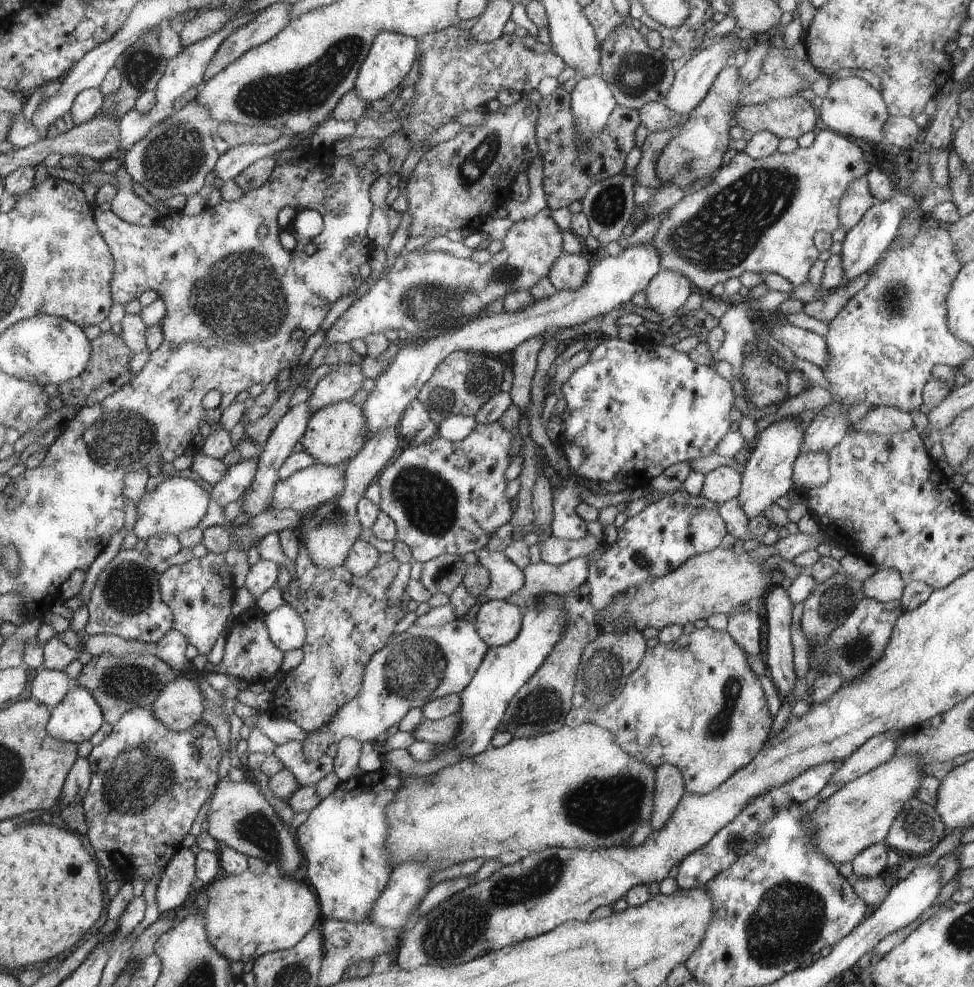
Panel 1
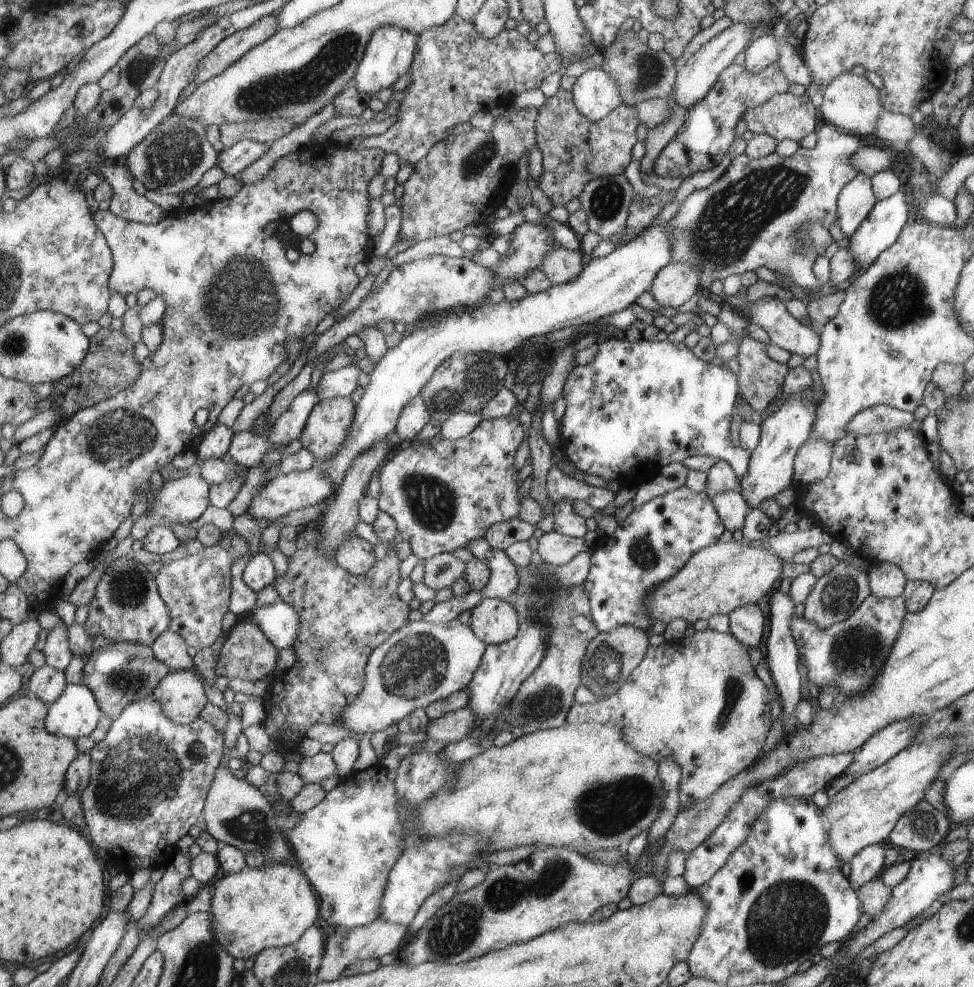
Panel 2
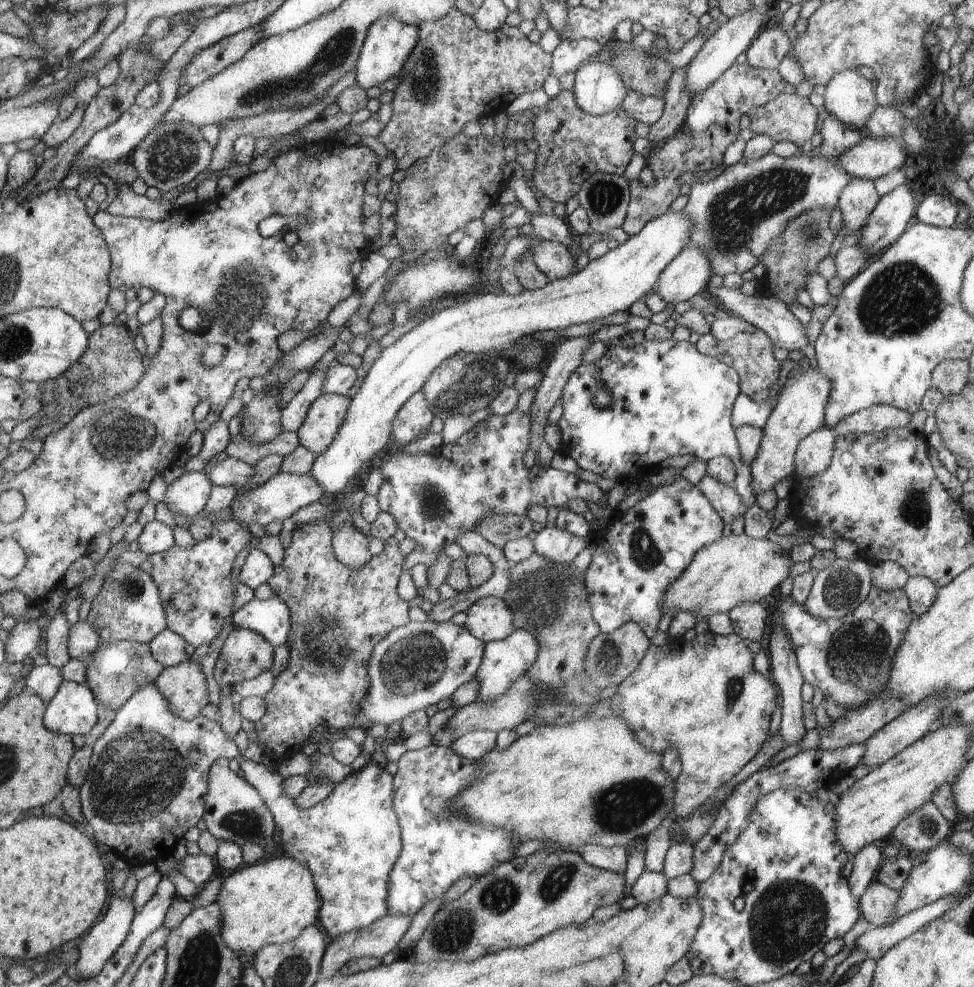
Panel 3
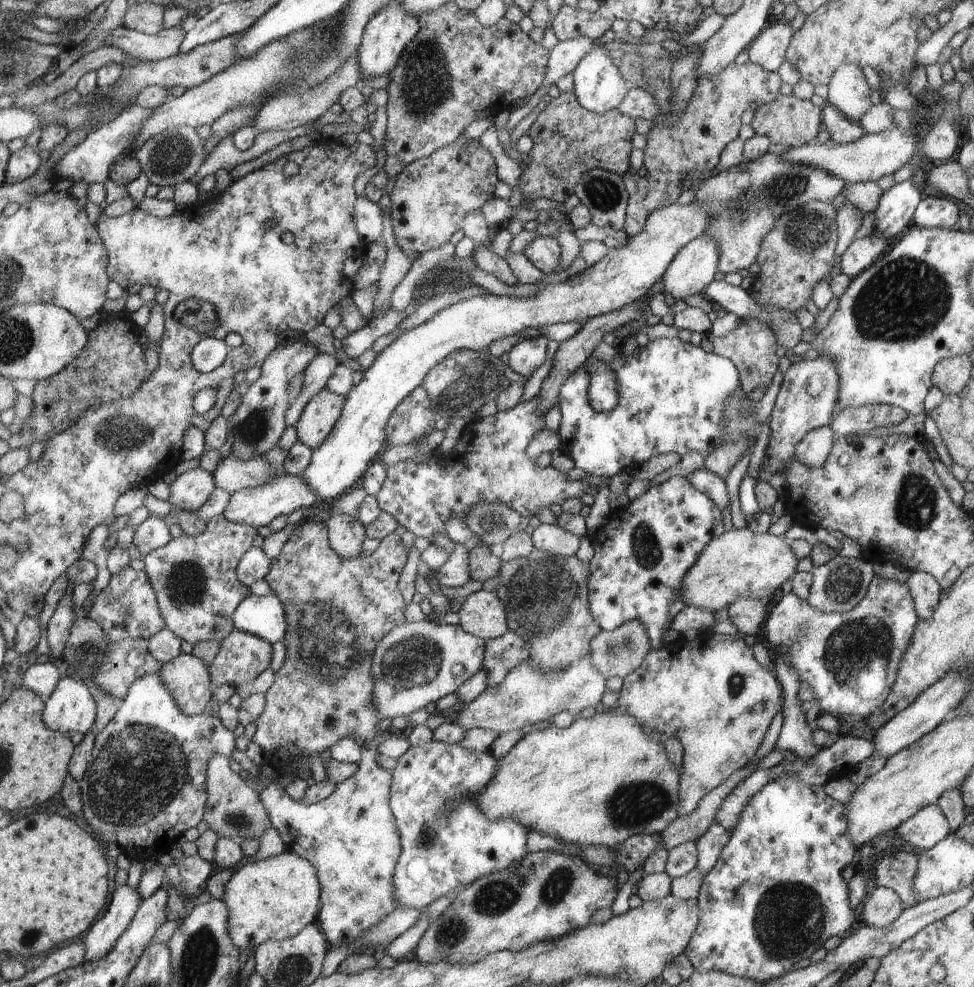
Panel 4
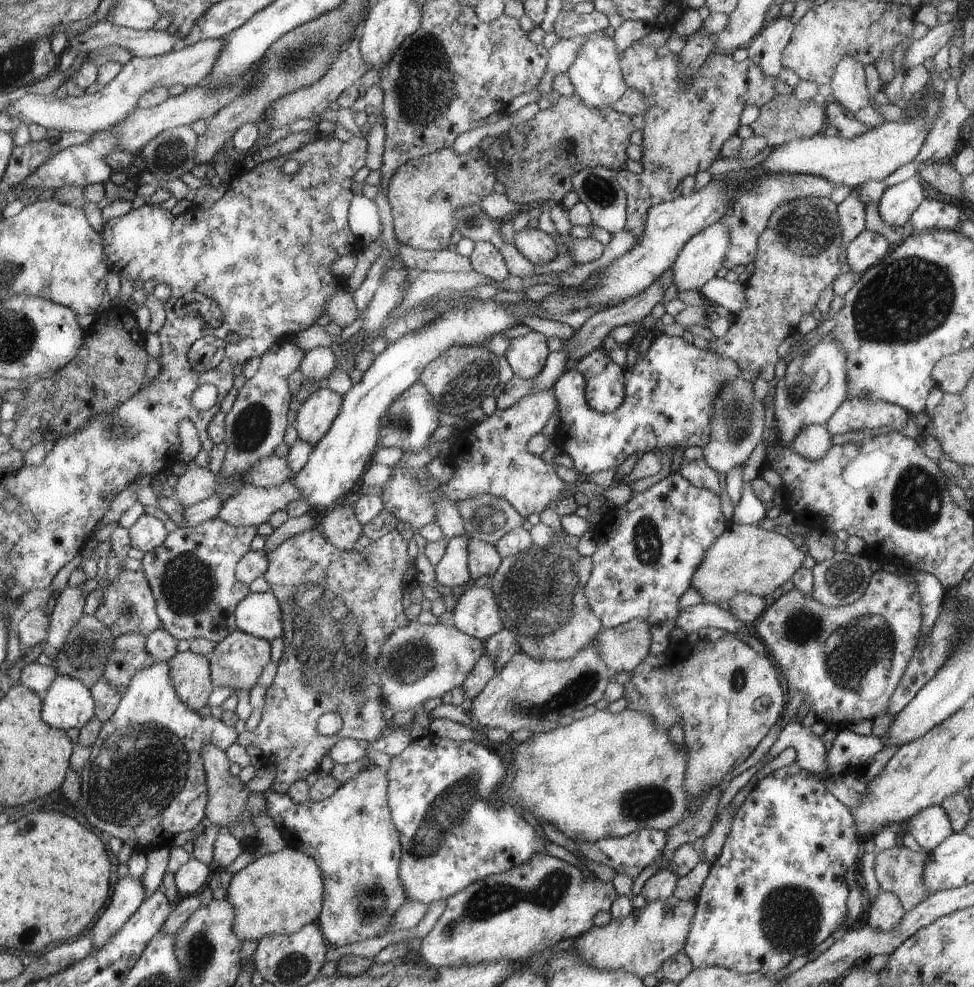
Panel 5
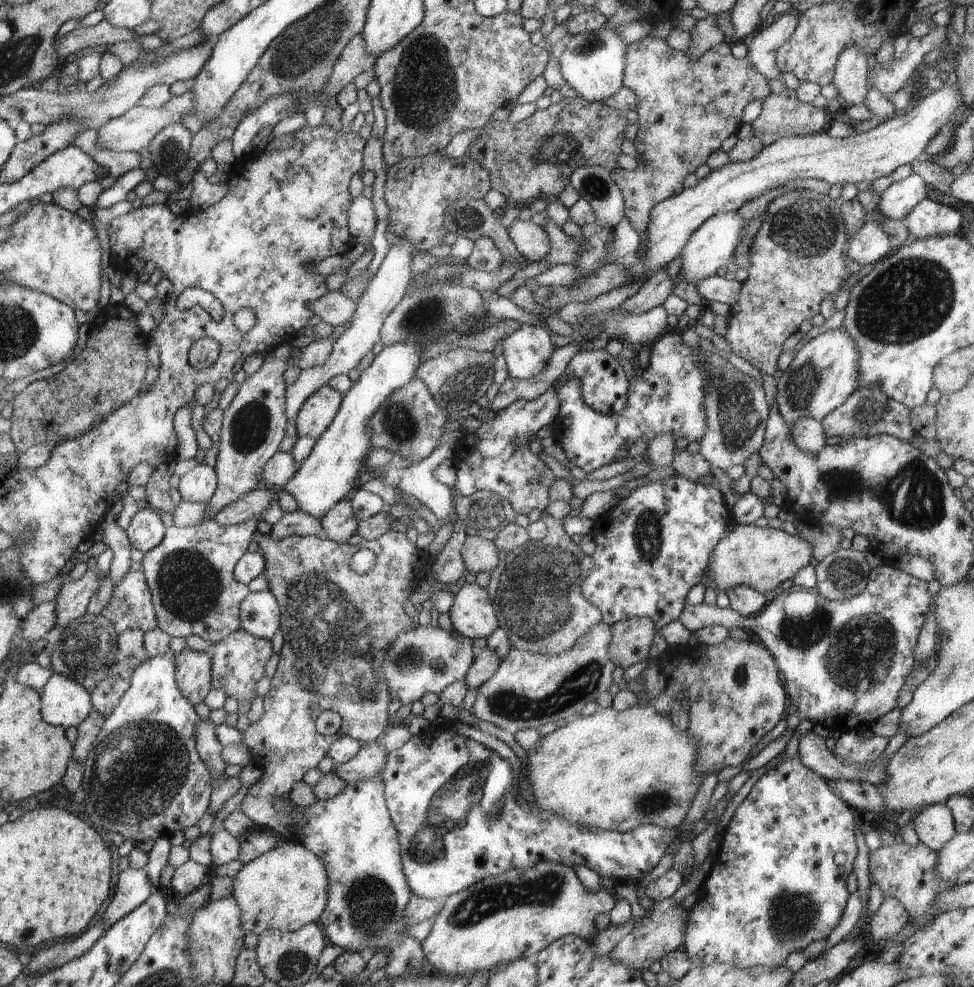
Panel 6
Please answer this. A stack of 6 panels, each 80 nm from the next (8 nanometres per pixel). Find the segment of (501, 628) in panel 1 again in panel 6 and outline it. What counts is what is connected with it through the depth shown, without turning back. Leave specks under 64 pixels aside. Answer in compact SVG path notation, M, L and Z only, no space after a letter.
M476 583L465 584L454 595L454 603L449 613L454 632L472 641L486 639L500 627L496 606L489 596L489 590Z

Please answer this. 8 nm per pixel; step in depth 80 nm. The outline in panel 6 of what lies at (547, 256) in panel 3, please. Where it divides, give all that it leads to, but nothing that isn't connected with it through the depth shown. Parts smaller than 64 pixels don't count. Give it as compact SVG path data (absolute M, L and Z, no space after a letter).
M516 218L506 230L518 253L528 258L530 263L537 263L550 252L551 242L547 230L536 226L530 220L522 221Z

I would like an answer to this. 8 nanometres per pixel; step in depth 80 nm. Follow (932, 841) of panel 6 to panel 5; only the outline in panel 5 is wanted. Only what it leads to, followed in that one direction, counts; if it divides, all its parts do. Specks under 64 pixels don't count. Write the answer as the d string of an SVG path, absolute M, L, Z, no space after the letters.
M940 805L917 812L907 821L905 830L906 834L912 834L912 838L926 853L933 851L953 833L949 816Z

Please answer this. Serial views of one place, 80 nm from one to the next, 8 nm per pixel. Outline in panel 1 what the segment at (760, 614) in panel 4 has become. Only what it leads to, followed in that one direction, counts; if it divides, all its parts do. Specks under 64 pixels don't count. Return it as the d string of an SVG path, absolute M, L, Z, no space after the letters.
M750 609L730 616L726 627L726 631L741 645L742 650L751 660L761 656L762 632L760 630L762 630L762 622L758 618L758 614Z

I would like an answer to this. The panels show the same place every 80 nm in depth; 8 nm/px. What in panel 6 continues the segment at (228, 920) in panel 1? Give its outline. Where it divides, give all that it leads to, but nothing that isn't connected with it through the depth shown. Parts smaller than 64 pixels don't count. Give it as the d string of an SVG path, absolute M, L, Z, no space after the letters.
M287 839L282 845L244 864L233 881L234 888L232 888L231 896L241 906L242 928L248 934L260 935L270 928L281 932L292 932L308 924L319 923L329 902L330 880L325 862L295 839Z

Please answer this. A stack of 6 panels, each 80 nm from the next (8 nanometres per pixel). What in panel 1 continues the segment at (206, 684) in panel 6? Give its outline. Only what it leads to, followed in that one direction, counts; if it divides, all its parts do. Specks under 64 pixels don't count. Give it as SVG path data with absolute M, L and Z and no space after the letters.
M180 674L152 704L156 718L174 732L184 732L202 719L204 694L194 680Z

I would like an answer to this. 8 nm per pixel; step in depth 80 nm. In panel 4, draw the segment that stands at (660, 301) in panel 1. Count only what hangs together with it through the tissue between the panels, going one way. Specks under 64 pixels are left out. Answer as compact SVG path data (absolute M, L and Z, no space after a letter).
M700 235L691 240L662 275L663 293L676 301L702 293L714 281L719 260L720 252L714 239Z

